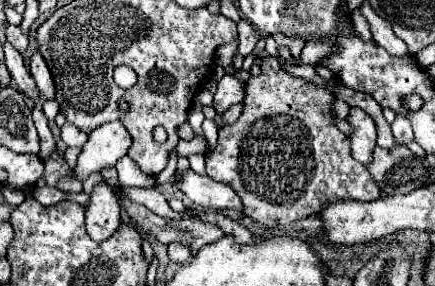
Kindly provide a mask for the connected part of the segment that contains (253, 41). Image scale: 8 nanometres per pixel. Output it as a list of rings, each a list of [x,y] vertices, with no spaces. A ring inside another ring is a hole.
[[[238,22],[238,38],[240,38],[240,44],[238,44],[238,52],[242,56],[248,56],[252,54],[252,50],[256,48],[258,40],[260,40],[260,34],[258,30],[250,24],[250,22]]]

